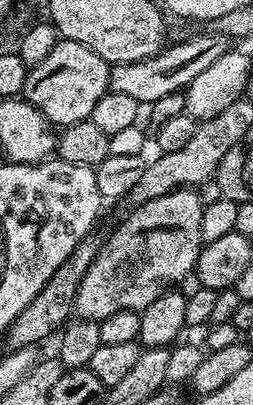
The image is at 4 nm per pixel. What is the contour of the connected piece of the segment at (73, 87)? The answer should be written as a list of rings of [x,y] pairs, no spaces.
[[[60,38],[53,50],[49,50],[49,54],[41,62],[37,62],[37,66],[28,68],[21,96],[37,110],[41,110],[43,117],[53,126],[79,123],[91,119],[93,106],[97,106],[97,101],[108,92],[107,82],[110,73],[111,69],[101,58],[101,54],[93,54],[93,50],[89,50],[89,46],[81,46],[81,42]]]

